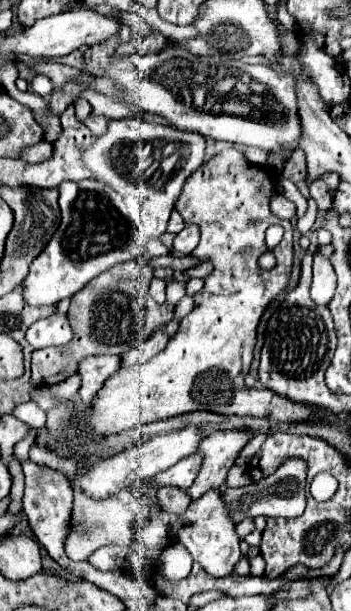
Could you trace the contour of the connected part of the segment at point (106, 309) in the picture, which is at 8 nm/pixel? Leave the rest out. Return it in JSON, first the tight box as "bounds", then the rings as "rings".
{"bounds":[31,262,185,386],"rings":[[[125,262],[117,264],[105,274],[93,278],[93,282],[85,284],[73,298],[69,306],[69,320],[73,326],[73,340],[69,346],[43,348],[33,352],[31,360],[31,380],[35,386],[53,386],[67,380],[77,372],[77,366],[87,356],[121,356],[133,346],[139,346],[153,332],[163,328],[173,320],[175,304],[185,296],[185,284],[173,282],[167,288],[167,302],[157,304],[149,298],[147,288],[153,278],[153,268],[145,262]]]}

